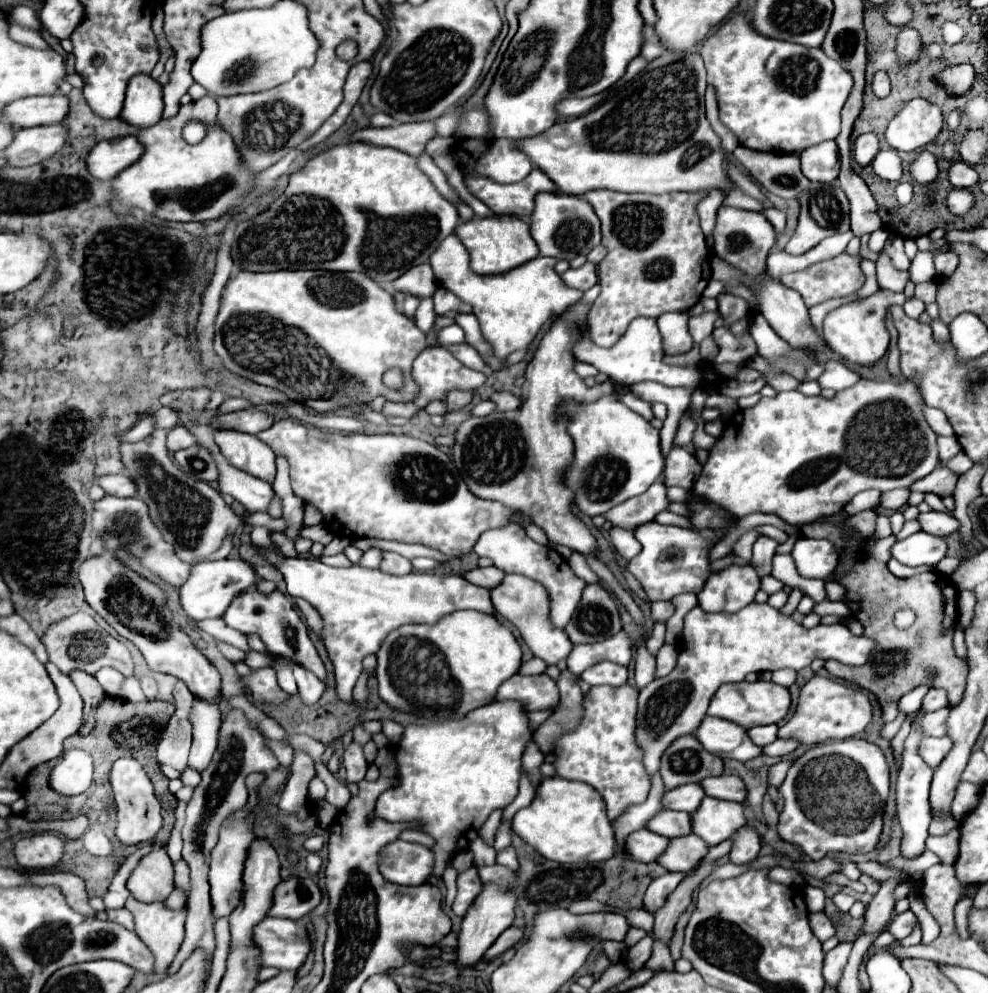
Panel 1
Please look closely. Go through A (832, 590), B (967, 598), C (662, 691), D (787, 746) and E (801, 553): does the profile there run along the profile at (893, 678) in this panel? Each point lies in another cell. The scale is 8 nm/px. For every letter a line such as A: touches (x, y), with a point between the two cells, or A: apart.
A: touches (843, 588)
B: touches (956, 608)
C: touches (856, 665)
D: apart
E: touches (827, 540)

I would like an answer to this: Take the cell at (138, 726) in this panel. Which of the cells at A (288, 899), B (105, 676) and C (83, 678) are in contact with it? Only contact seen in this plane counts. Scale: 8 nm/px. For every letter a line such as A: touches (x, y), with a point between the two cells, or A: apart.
A: apart
B: touches (114, 696)
C: touches (93, 718)

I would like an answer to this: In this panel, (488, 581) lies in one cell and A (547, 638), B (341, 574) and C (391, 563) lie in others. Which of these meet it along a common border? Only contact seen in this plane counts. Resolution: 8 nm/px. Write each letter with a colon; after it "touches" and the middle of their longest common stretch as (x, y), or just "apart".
A: touches (499, 583)
B: touches (474, 584)
C: apart

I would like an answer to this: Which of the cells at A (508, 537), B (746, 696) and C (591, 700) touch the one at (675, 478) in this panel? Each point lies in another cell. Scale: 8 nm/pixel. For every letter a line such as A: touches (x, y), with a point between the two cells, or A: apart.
A: apart
B: apart
C: apart

